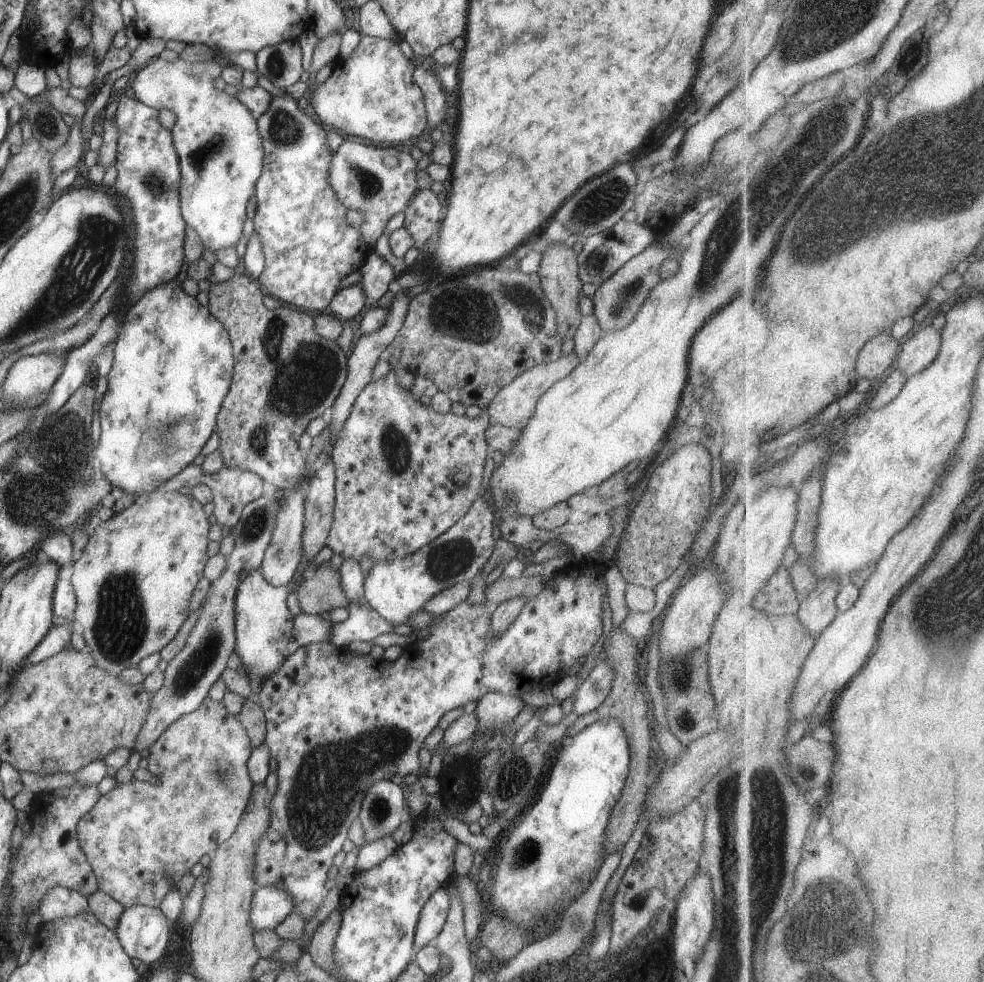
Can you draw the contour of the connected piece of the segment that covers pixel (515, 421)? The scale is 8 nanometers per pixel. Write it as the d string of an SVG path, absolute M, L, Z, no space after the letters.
M575 351L567 356L560 356L555 362L548 364L540 364L526 370L521 376L518 376L513 382L510 382L506 387L494 396L494 400L488 404L487 410L490 416L490 425L508 426L523 430L528 426L528 422L534 416L536 404L538 400L545 394L556 382L569 376L576 366L579 364L578 354Z

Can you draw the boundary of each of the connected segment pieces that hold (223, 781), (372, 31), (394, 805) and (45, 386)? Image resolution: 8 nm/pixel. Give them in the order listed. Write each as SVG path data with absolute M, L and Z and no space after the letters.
M207 697L197 710L178 718L149 749L148 771L158 782L154 782L154 780L150 780L150 782L133 780L131 783L119 783L108 794L101 796L92 810L80 818L77 825L78 841L97 879L98 891L104 892L109 898L120 902L120 905L125 908L135 905L145 905L151 908L160 907L166 894L170 890L177 889L181 879L186 877L186 874L191 872L196 864L200 863L200 858L204 854L214 854L218 846L234 834L241 822L253 790L252 780L250 780L247 770L247 763L253 750L250 738L246 736L246 730L242 728L238 718L230 714L221 702L216 702L212 698Z
M369 1L366 3L362 7L362 12L357 16L360 23L356 29L361 37L370 36L396 42L401 41L396 30L390 24L390 20L376 2Z
M380 780L370 786L358 818L364 829L366 843L386 838L404 821L404 791L391 780Z
M20 356L9 370L4 382L4 396L8 400L28 400L50 391L62 370L58 356Z

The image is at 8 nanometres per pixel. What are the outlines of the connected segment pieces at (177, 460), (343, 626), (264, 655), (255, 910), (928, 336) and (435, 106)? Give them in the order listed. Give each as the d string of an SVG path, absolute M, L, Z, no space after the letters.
M178 280L166 282L166 284L146 292L142 298L126 310L126 316L124 316L122 322L124 322L122 324L122 332L118 334L118 338L114 342L114 364L112 364L112 370L110 370L108 376L106 376L108 390L106 390L106 394L104 394L99 405L98 411L102 433L98 447L95 448L95 453L98 456L98 460L100 460L100 472L112 484L113 492L117 495L128 492L128 494L138 497L140 494L159 489L164 482L176 476L178 472L182 472L184 468L193 465L194 458L201 454L202 448L208 442L210 436L214 434L214 431L216 431L217 417L231 386L235 362L232 344L226 330L224 330L224 326L210 314L208 307L201 306L196 297L186 294Z
M356 600L347 610L350 616L344 622L333 624L329 642L336 647L348 647L350 642L372 641L379 635L397 631L372 609L365 600Z
M260 568L248 572L238 584L235 598L236 647L233 654L238 658L239 670L250 680L256 691L263 682L272 678L272 674L280 670L288 658L286 648L295 640L295 617L286 605L289 593L286 585L271 586L263 578Z
M280 886L257 887L250 906L253 931L275 931L277 926L294 911L290 894Z
M933 322L908 340L898 360L898 367L908 372L908 376L916 376L924 372L939 358L944 342L943 332L940 332Z
M419 61L412 78L414 78L416 86L422 90L422 96L424 96L428 131L440 127L440 124L446 120L446 112L454 98L444 90L444 86L440 84L440 80L437 78L437 73L422 68Z

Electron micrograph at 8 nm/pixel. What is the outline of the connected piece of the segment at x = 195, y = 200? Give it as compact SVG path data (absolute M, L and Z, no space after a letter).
M216 57L206 62L186 62L182 59L167 62L154 58L147 66L135 71L132 90L135 99L145 106L172 110L176 124L172 128L174 149L180 158L180 210L186 225L193 228L202 242L204 251L217 252L236 246L243 236L243 225L247 219L248 202L255 195L255 187L264 166L263 141L258 131L257 119L237 97L229 96L214 87L214 80L222 77L228 86L241 88L244 70L229 60Z

